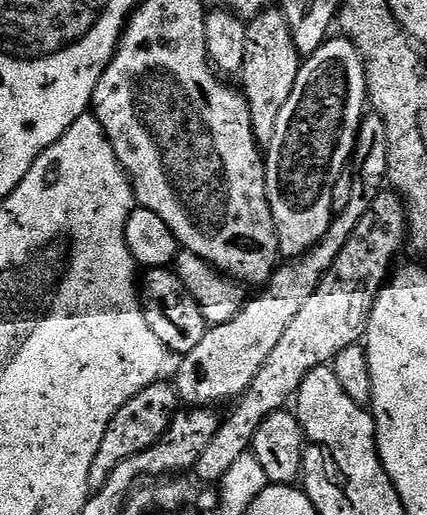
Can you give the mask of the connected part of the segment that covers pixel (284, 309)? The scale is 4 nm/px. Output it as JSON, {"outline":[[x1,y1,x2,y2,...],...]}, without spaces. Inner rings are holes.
{"outline":[[375,115,365,116,356,135,356,148,350,162,350,176,353,190,346,209,335,214,332,225,322,240,309,249,303,257,291,263,281,264,272,275,270,284,261,297,247,302,239,315,225,325,213,325,208,334,183,358,180,374,174,378,179,400,188,407,220,407,223,401,235,402,244,396,258,375,262,363,270,359,270,351,278,347,286,327,294,323,294,315,302,311,306,299,314,295,324,274,338,259,342,247,346,247,348,237,354,235,354,227,370,211,378,191,385,188,388,181,388,140,382,119],[352,169,352,170,351,170]]}

